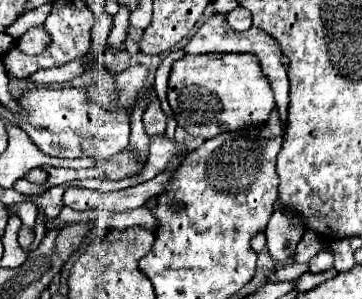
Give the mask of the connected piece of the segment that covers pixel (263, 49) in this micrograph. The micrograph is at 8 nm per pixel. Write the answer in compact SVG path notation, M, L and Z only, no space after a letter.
M210 16L200 32L196 32L194 37L184 47L185 54L208 54L208 52L244 52L244 54L254 54L260 62L260 68L264 72L264 76L268 78L268 82L272 84L272 92L276 96L276 106L278 106L278 112L280 112L280 118L282 122L286 122L286 114L288 114L288 76L286 76L286 68L284 64L280 62L282 58L282 50L280 50L280 44L268 36L264 30L260 28L248 28L246 32L232 32L226 28L224 24L224 16Z

